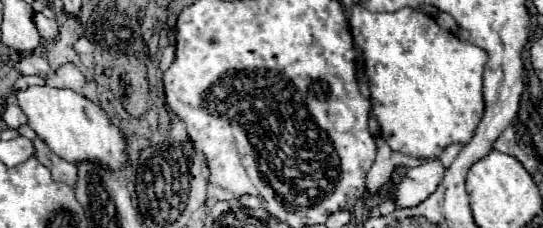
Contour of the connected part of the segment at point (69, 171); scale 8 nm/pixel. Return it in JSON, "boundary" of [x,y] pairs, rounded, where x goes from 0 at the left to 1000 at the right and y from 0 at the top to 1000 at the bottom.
{"boundary":[[[74,605],[63,614],[63,640],[66,640],[66,693],[92,746],[96,789],[125,807],[129,825],[140,825],[140,789],[144,789],[140,719],[129,719],[129,711],[114,702],[110,684],[103,684]]]}

